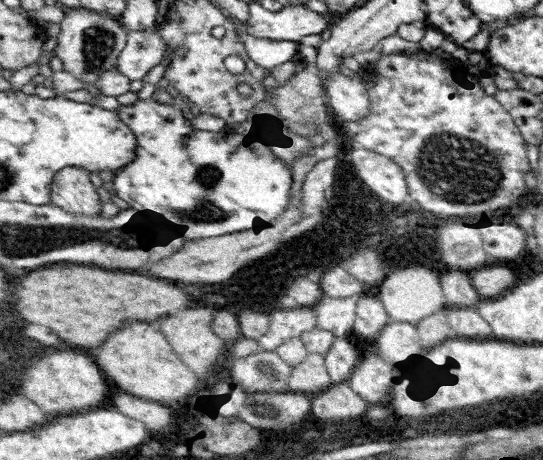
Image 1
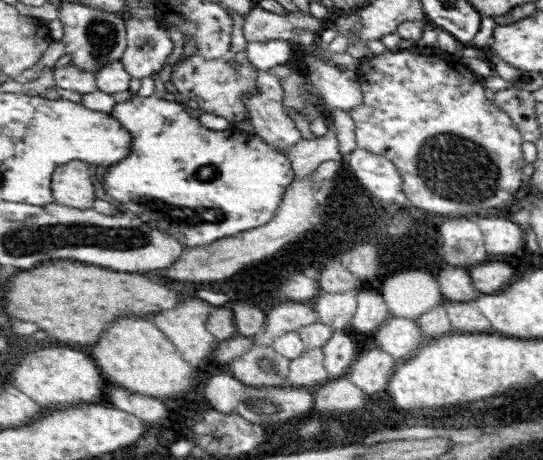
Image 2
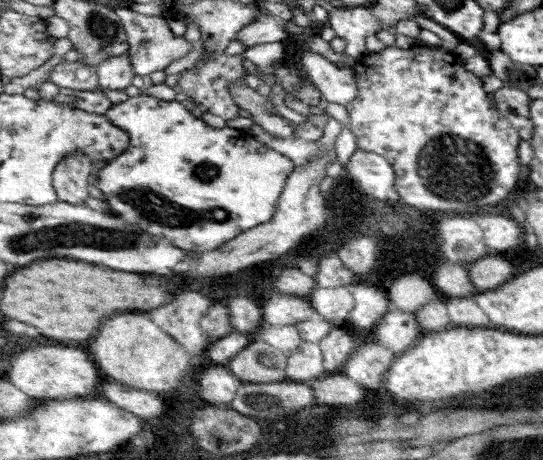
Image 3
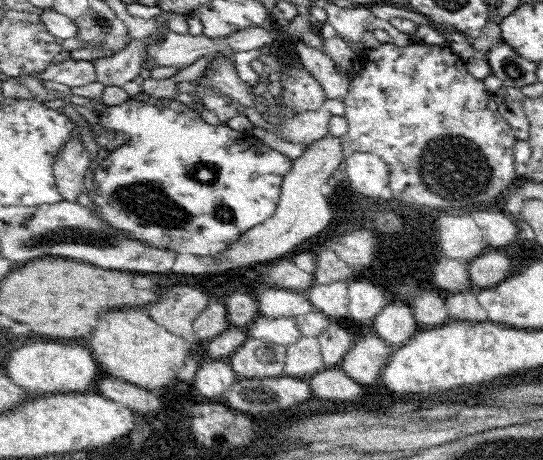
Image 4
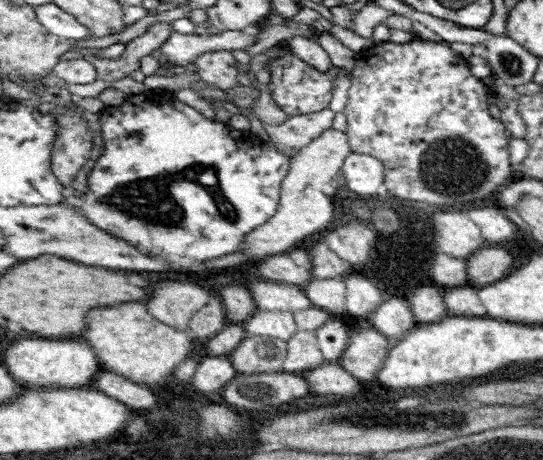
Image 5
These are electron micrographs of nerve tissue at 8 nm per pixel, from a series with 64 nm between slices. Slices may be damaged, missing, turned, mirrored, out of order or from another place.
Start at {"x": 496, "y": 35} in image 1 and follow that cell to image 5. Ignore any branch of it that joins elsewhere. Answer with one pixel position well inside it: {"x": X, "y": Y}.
{"x": 542, "y": 23}

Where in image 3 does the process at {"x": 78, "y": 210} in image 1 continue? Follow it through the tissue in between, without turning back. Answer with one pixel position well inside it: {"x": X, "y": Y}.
{"x": 73, "y": 179}

